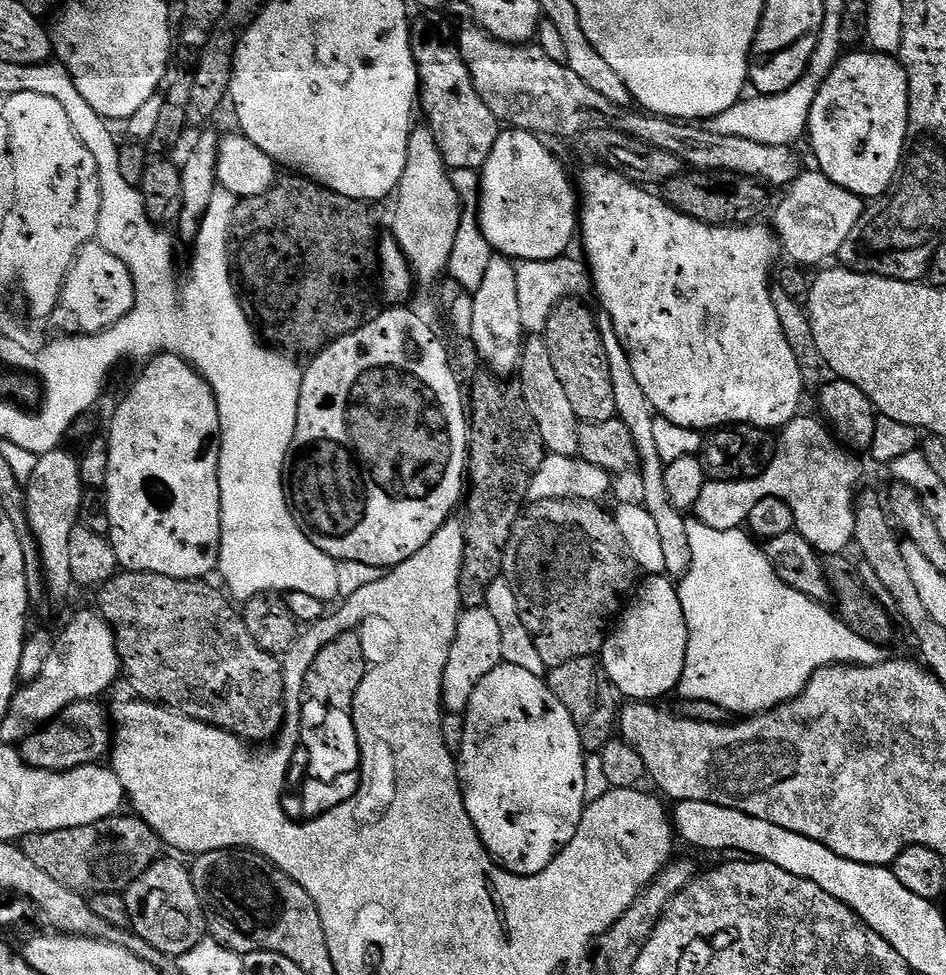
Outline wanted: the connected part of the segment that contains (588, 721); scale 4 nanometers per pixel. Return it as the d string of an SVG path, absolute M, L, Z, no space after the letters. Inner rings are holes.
M596 656L574 658L574 662L562 662L562 666L551 669L547 673L546 683L548 689L554 694L554 698L558 698L558 702L562 702L562 706L566 706L570 718L574 718L574 726L578 730L585 753L599 753L600 749L613 739L618 728L618 703L616 704L618 693L610 682L603 663Z

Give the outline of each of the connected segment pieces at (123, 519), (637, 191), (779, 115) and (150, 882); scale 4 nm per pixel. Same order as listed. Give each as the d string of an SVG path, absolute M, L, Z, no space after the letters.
M161 354L147 361L144 373L136 380L136 385L128 392L128 397L116 408L112 416L112 429L106 433L110 450L110 470L106 485L106 499L110 514L108 536L116 551L116 563L130 572L153 572L169 576L175 580L204 580L217 571L220 563L220 539L222 538L222 514L220 513L220 415L218 402L212 388L204 381L203 375L181 356Z
M595 166L588 168L578 176L578 236L584 239L584 252L587 271L590 273L590 284L600 299L602 312L610 316L614 330L629 356L629 364L634 370L634 378L652 404L652 411L668 419L675 426L699 430L723 428L725 424L753 424L759 428L780 430L791 422L801 411L800 399L804 396L806 385L798 370L798 361L790 351L790 342L782 334L782 325L778 323L778 314L774 314L772 288L768 284L768 275L773 275L772 263L778 256L778 241L773 229L756 228L760 226L717 226L703 224L678 210L674 210L664 200L663 195L654 193L647 187L635 184L626 179L613 168Z
M832 10L825 11L824 25L820 31L820 41L814 50L814 54L808 63L808 69L802 74L802 78L798 78L798 82L794 82L794 86L790 86L790 90L786 90L782 94L774 94L773 96L753 95L753 100L749 98L741 99L740 103L730 106L730 110L722 110L722 114L712 117L707 121L706 127L714 134L726 134L726 138L748 138L750 142L762 142L762 146L782 146L787 148L795 145L795 140L805 135L808 131L808 119L810 118L810 106L814 106L814 98L818 94L818 90L822 86L822 82L826 82L826 78L832 73L832 67L835 66L837 60L842 55L842 45L840 42L840 27L842 26L842 15L832 13Z
M169 856L161 857L144 871L123 893L130 911L133 935L154 946L163 957L179 958L208 936L205 912L194 888L191 869Z

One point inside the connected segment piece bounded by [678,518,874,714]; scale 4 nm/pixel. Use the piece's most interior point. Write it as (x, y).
(753, 643)

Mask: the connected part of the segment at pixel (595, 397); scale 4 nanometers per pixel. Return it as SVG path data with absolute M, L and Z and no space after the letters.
M576 298L564 299L548 316L542 339L554 362L554 374L570 398L577 421L585 424L606 422L616 416L613 383L610 380L610 366L603 350L603 340L596 327L596 316Z

